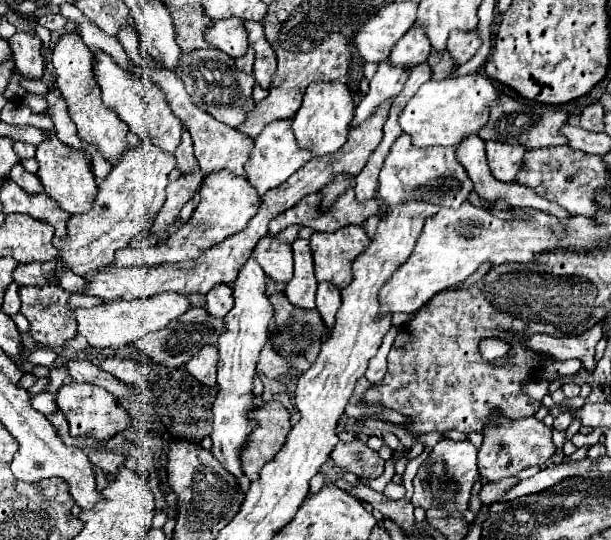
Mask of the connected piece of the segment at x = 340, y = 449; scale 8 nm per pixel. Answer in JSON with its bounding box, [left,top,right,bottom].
[330,442,384,478]

